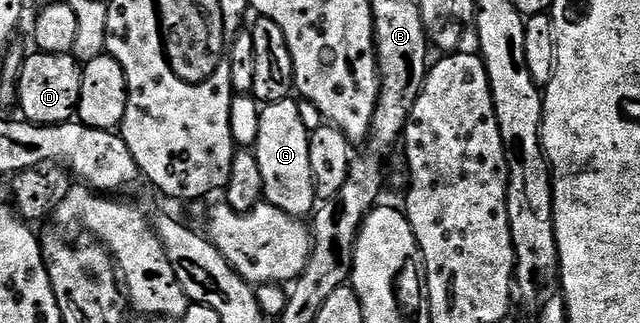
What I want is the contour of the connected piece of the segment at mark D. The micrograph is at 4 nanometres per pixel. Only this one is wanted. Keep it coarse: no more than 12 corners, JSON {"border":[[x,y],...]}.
{"border":[[31,51],[18,79],[21,119],[69,124],[83,65]]}

